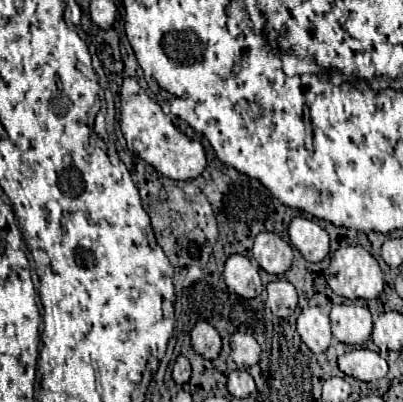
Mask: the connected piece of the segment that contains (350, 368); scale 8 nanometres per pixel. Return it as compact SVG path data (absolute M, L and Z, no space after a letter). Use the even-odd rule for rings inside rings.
M355 348L351 352L345 352L343 356L339 356L337 364L343 374L363 382L373 382L387 374L387 362L379 356L379 352L367 348Z

